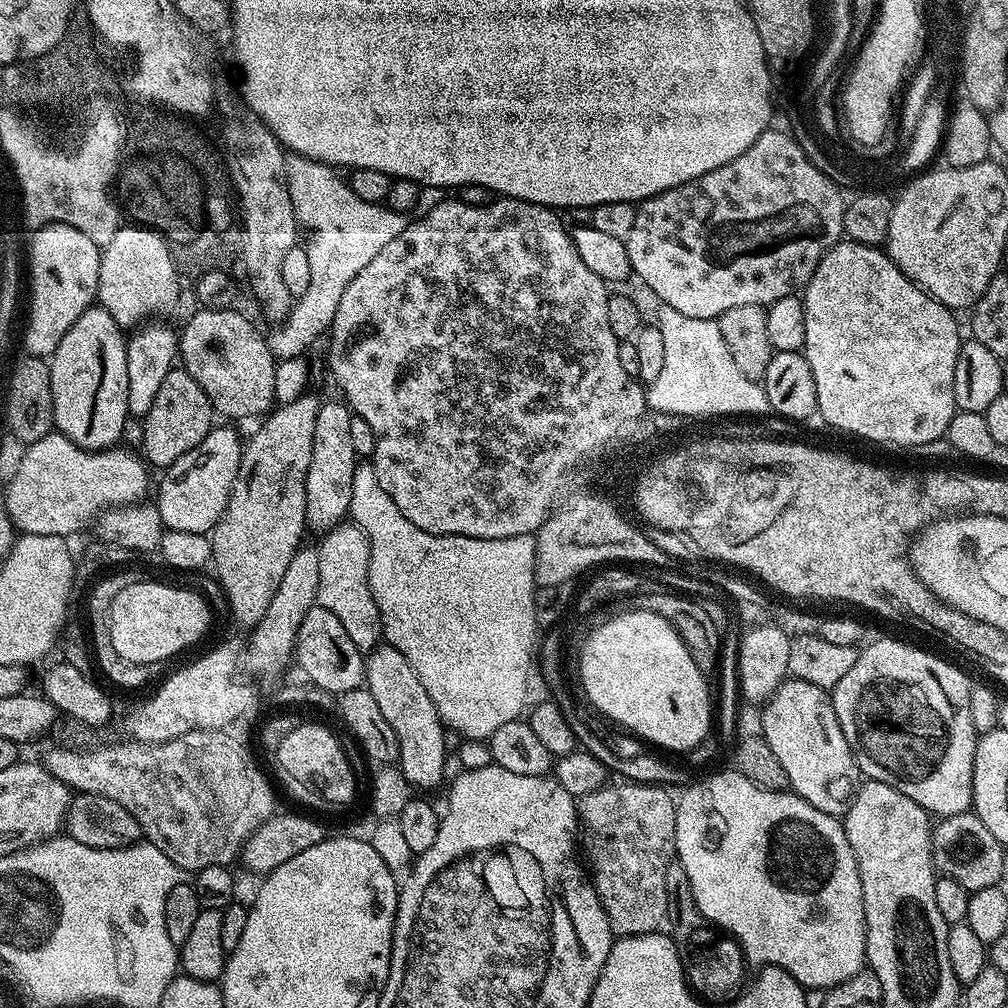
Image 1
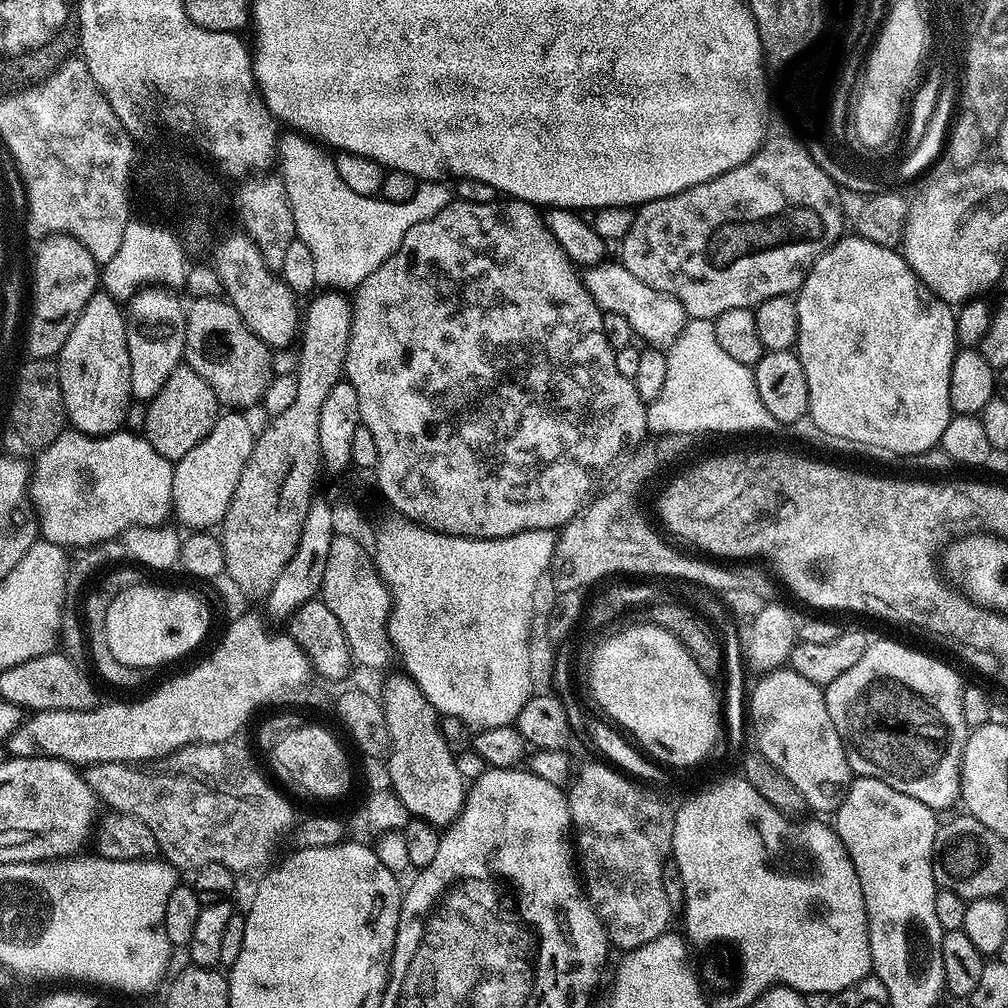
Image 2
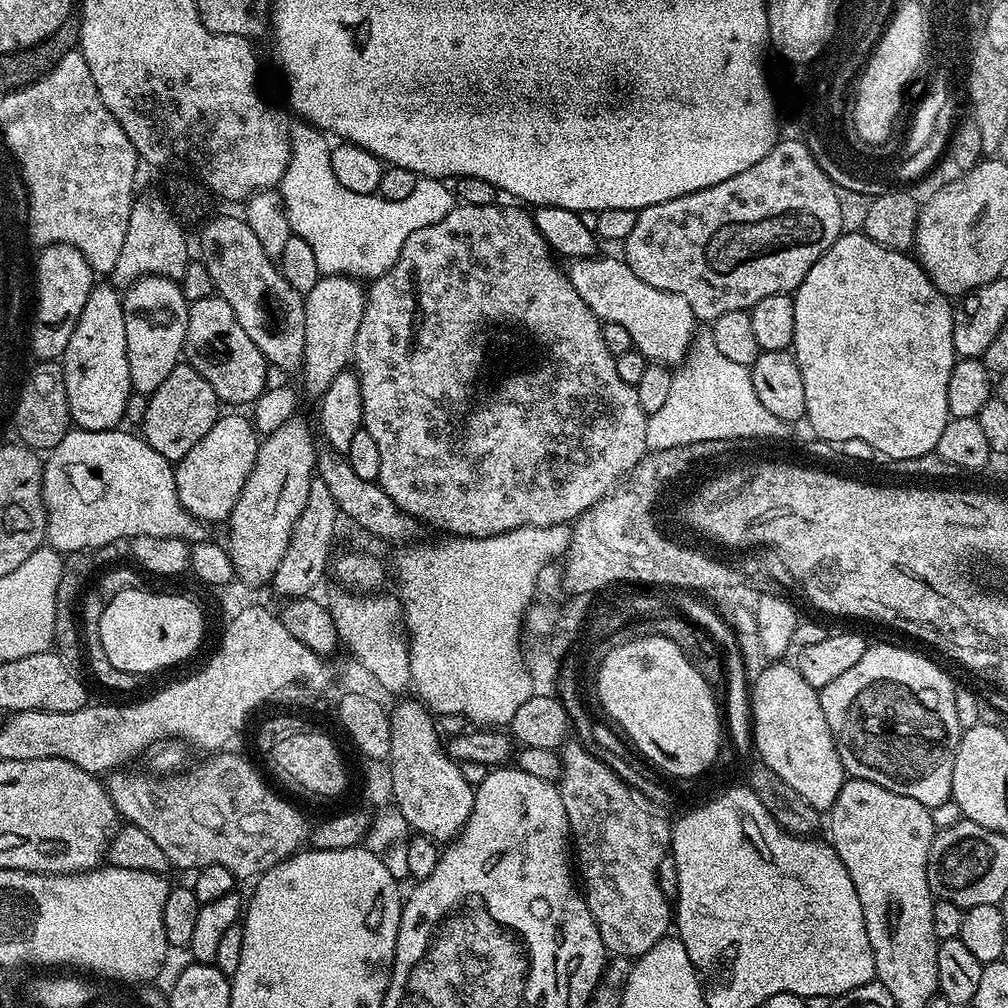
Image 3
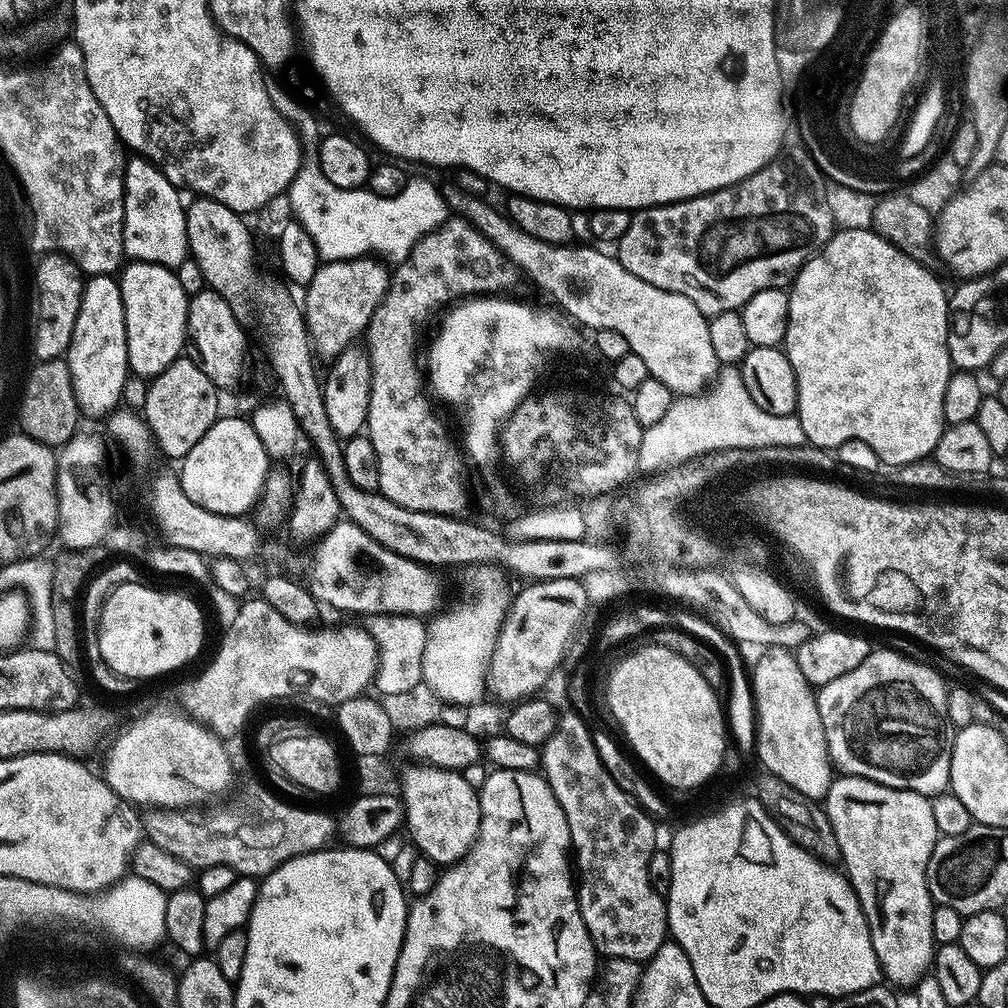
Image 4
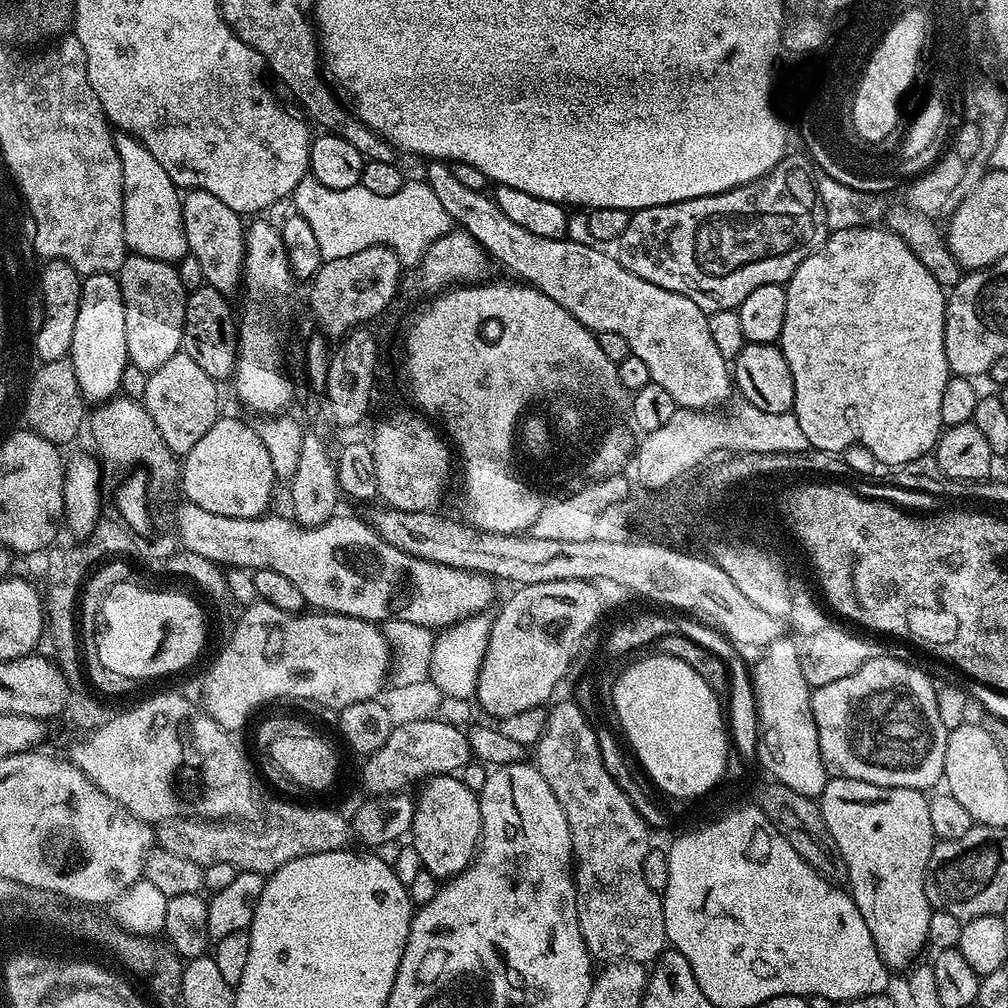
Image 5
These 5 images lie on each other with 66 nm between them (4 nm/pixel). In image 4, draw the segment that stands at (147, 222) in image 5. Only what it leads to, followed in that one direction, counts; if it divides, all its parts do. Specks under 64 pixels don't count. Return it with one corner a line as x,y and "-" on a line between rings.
132,158
124,165
124,254
129,261
145,260
175,269
189,259
187,214
185,201
180,201
181,189
176,188
156,165
143,158

